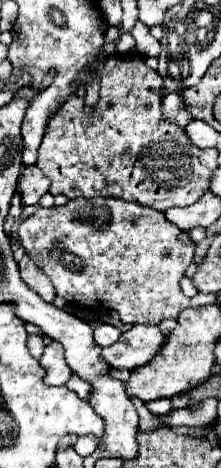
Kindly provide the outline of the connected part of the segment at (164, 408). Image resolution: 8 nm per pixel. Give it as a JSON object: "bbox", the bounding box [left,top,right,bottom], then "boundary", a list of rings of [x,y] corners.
{"bbox":[147,400,173,416],"boundary":[[[157,400],[157,402],[149,402],[147,404],[147,408],[151,410],[151,412],[155,412],[155,414],[161,414],[161,416],[167,416],[167,414],[171,414],[171,410],[173,410],[173,406],[171,406],[171,402],[169,400]]]}

